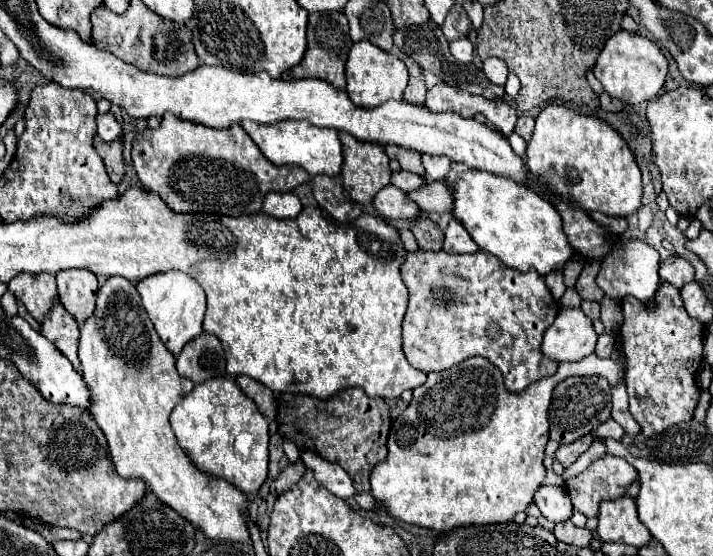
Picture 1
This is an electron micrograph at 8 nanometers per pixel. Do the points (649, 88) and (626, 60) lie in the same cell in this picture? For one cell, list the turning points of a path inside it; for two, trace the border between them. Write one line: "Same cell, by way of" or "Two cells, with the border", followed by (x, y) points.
Same cell, by way of (642, 70)

